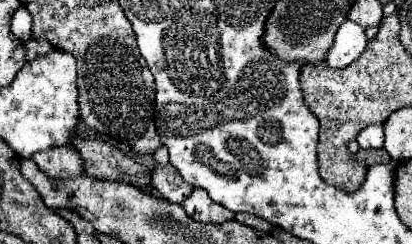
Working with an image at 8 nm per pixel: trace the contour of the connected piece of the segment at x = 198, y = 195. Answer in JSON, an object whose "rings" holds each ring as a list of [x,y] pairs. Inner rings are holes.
{"rings":[[[195,187],[193,193],[183,201],[183,209],[189,217],[201,223],[225,223],[225,221],[235,219],[233,211],[211,201],[207,191],[203,191],[201,187]]]}

